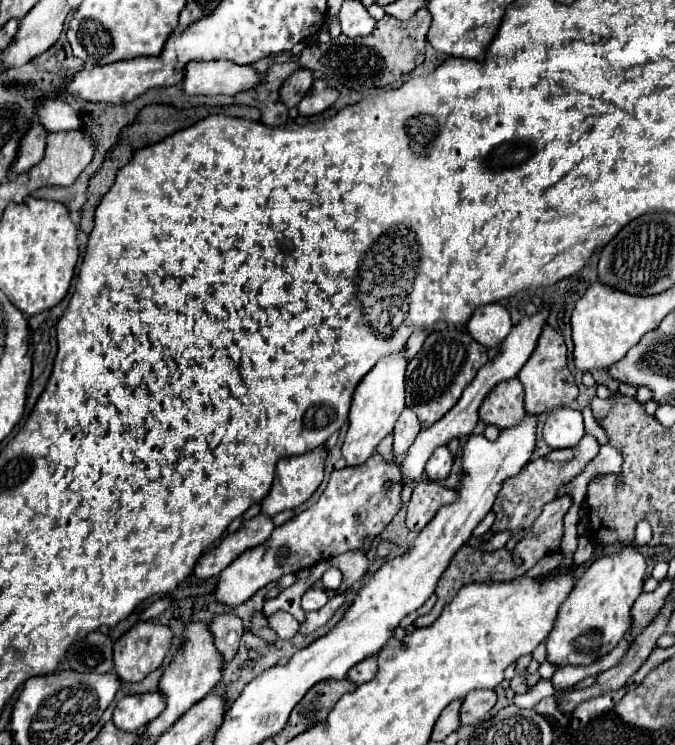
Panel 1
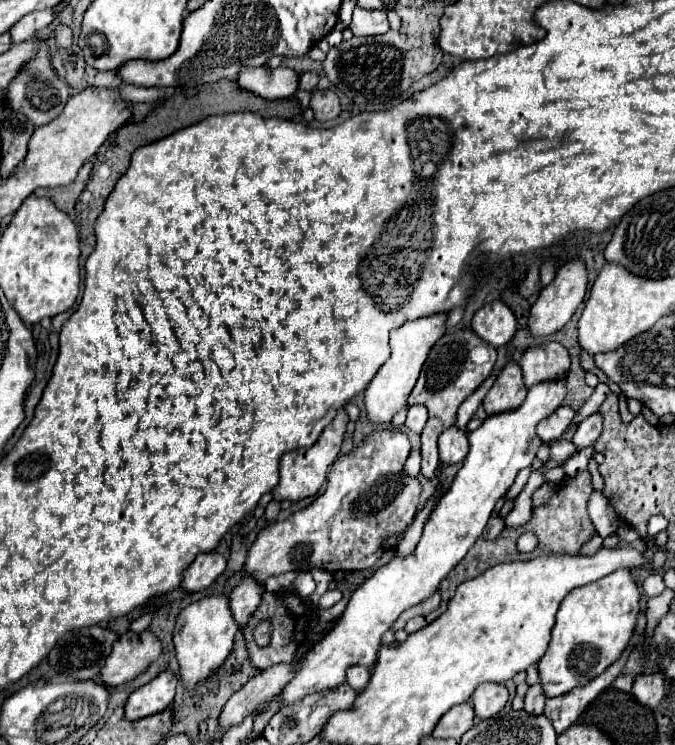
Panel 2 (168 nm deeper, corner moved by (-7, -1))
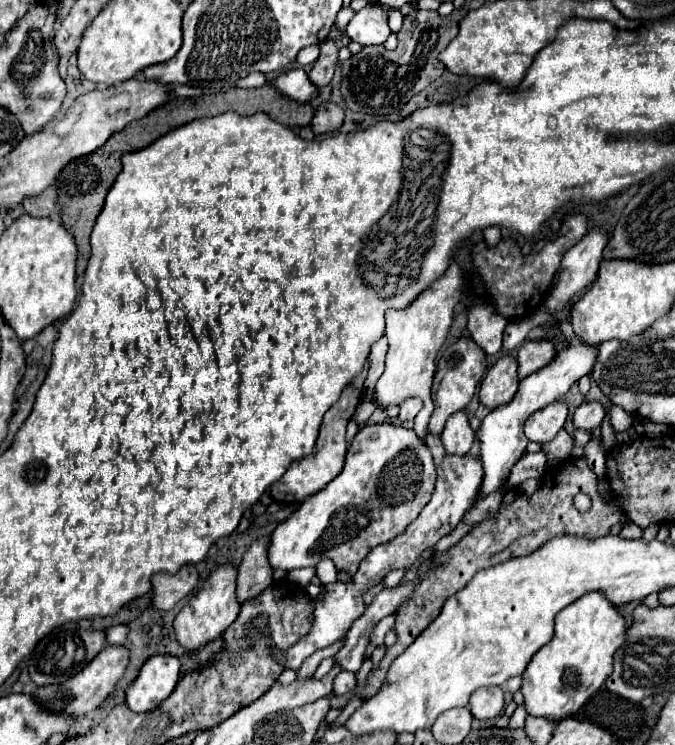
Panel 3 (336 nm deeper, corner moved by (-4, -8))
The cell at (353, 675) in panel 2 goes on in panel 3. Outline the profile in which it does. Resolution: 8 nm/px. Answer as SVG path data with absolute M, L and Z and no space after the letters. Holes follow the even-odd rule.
M342 671L336 675L334 679L334 695L344 695L348 691L352 691L356 687L356 675L354 673L348 673L348 671Z

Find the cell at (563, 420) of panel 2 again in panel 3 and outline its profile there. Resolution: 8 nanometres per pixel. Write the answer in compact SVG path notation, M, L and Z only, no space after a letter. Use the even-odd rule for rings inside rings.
M564 401L550 403L548 407L542 407L536 411L536 415L528 417L528 423L524 423L524 433L530 441L546 443L556 437L556 433L564 427L568 415L568 405Z

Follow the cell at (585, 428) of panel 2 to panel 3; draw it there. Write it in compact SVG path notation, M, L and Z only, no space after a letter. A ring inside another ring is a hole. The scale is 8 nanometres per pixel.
M584 401L576 411L574 411L574 425L578 429L590 429L598 427L604 419L604 407L598 401Z

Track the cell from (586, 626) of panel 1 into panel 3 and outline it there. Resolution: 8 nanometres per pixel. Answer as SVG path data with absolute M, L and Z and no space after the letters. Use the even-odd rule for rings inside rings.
M588 593L556 615L554 637L546 643L522 673L522 695L526 713L562 721L574 715L586 699L600 689L612 673L612 655L624 643L624 617L602 593Z

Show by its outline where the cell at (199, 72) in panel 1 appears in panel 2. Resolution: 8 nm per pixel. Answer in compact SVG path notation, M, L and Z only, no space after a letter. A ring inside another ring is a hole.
M263 64L259 68L243 68L243 72L237 76L237 86L261 98L275 100L293 96L297 90L297 80L299 74L287 66L269 68Z

